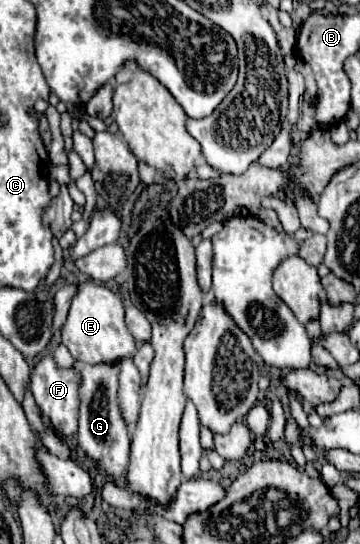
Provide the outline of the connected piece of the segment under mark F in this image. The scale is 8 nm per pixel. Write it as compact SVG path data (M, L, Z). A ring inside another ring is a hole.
M47 355L43 361L39 361L31 373L31 393L35 397L35 403L41 409L43 419L49 421L51 429L63 439L77 433L77 417L79 417L79 403L81 403L79 385L81 385L81 377L77 377L77 371L73 367L71 369L57 367L53 355Z

